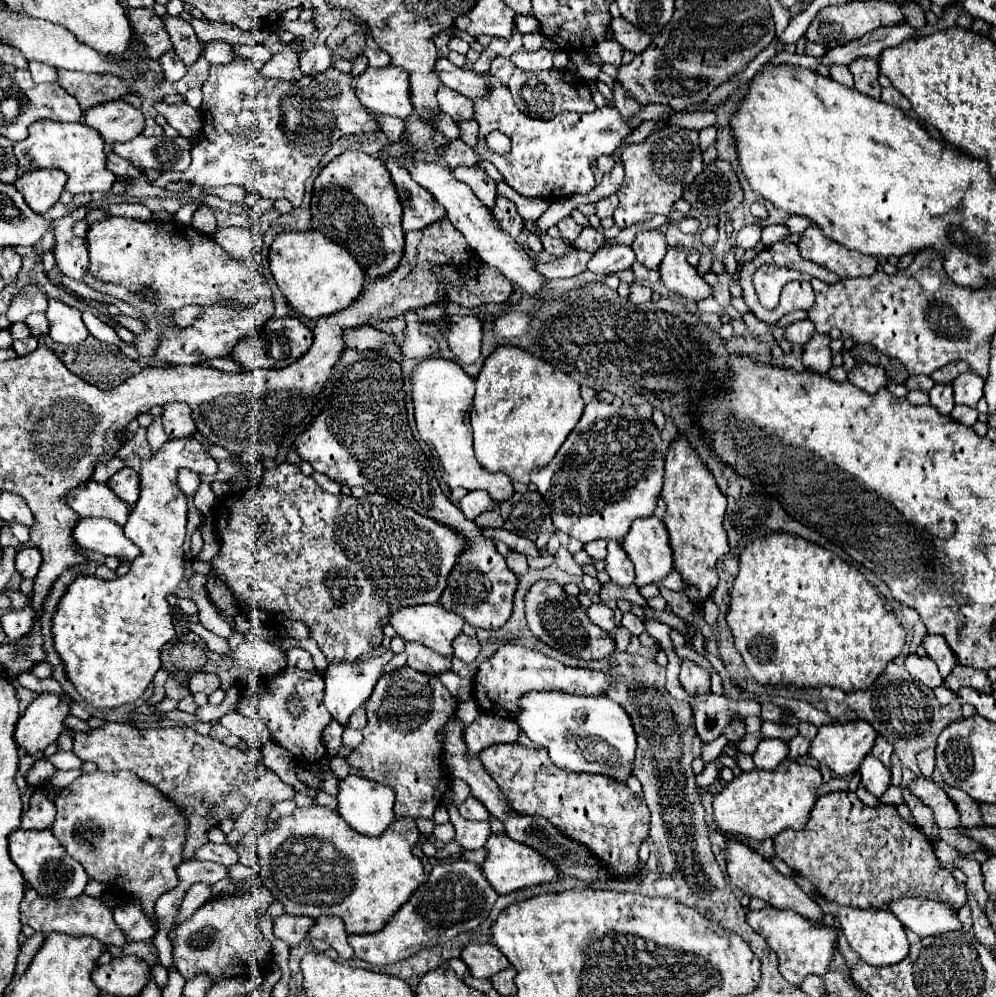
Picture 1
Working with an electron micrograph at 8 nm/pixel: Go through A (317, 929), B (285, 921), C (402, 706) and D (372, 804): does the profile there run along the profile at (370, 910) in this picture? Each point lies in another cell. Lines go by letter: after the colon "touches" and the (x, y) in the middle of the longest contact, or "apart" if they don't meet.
A: touches (335, 916)
B: touches (301, 915)
C: touches (406, 817)
D: touches (360, 832)

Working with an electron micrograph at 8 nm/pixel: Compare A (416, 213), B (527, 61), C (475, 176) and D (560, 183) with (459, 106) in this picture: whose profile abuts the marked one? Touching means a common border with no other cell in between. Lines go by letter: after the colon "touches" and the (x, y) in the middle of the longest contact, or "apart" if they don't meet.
A: apart
B: apart
C: apart
D: touches (472, 109)

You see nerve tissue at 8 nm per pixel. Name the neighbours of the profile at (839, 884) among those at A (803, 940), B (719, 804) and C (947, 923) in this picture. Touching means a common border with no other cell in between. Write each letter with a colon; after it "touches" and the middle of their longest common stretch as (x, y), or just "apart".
A: apart
B: touches (805, 823)
C: touches (922, 898)

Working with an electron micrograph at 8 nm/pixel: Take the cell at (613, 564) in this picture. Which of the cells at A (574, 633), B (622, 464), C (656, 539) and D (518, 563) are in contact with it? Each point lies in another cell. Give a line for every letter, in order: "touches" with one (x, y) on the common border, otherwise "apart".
A: apart
B: touches (615, 539)
C: touches (629, 560)
D: apart

